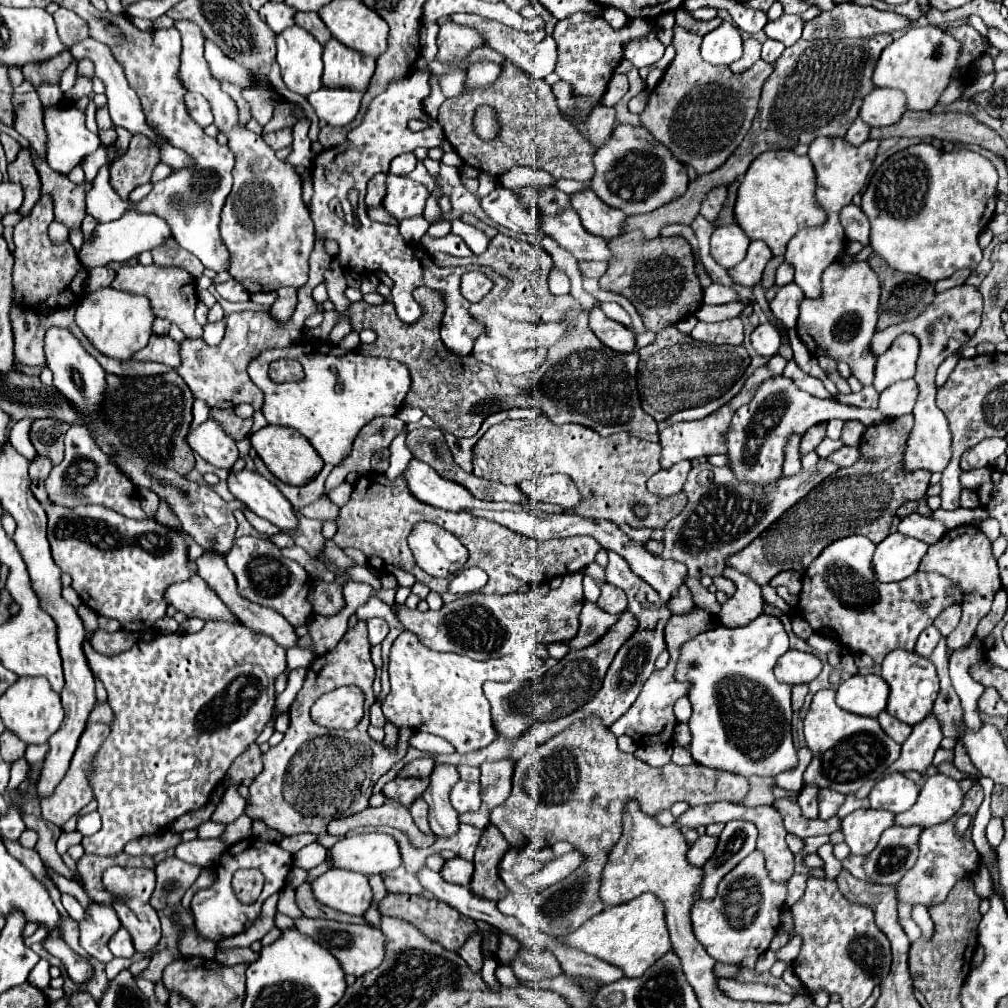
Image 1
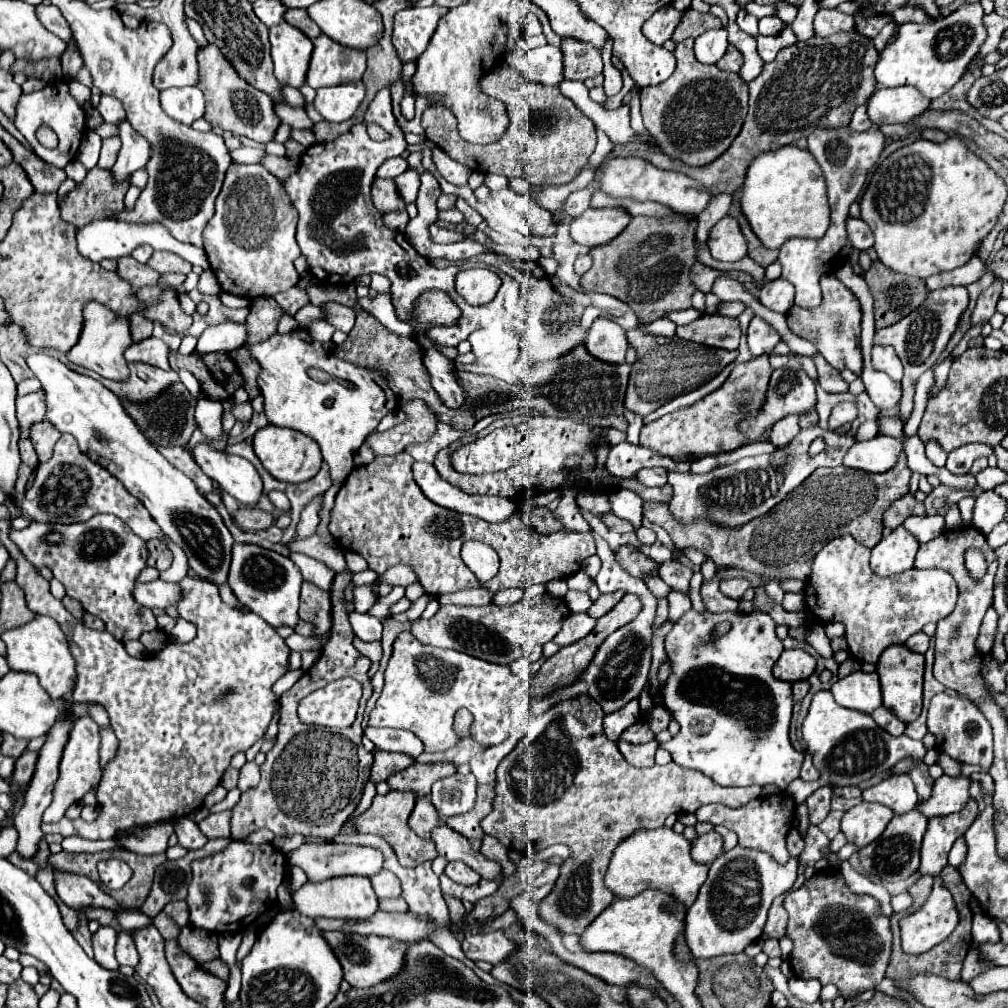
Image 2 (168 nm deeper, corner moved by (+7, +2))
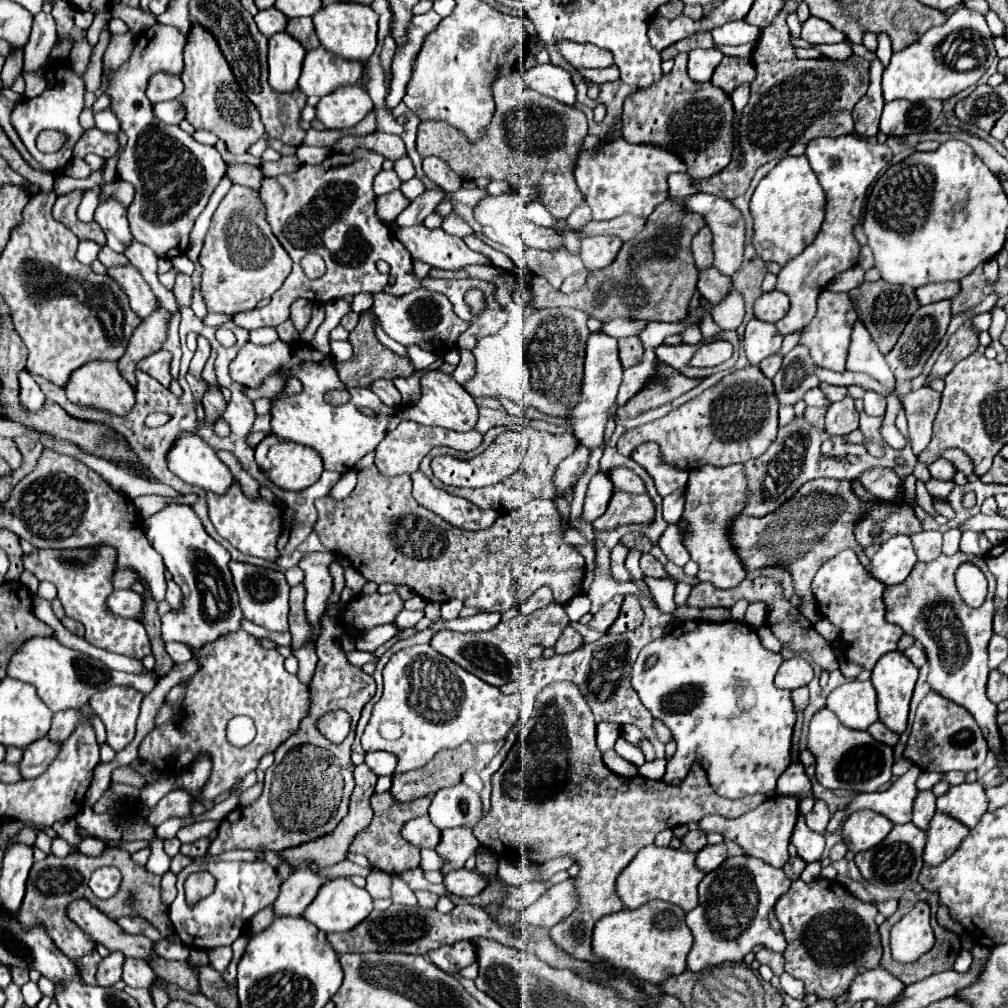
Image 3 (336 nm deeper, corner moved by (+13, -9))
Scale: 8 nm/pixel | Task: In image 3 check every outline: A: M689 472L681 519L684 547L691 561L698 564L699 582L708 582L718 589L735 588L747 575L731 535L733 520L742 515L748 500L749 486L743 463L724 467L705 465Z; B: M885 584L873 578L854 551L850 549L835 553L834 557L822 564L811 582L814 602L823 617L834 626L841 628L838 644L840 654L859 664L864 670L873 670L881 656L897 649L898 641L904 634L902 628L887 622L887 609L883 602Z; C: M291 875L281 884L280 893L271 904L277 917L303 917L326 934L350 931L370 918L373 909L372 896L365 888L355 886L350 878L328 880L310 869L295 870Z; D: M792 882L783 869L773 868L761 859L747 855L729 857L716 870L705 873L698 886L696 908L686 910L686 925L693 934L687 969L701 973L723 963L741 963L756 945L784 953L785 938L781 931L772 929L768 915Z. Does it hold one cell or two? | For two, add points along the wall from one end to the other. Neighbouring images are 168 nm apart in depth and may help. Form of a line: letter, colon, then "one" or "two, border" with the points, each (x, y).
A: one
B: one
C: two, border (327, 879), (301, 913), (302, 916)
D: one

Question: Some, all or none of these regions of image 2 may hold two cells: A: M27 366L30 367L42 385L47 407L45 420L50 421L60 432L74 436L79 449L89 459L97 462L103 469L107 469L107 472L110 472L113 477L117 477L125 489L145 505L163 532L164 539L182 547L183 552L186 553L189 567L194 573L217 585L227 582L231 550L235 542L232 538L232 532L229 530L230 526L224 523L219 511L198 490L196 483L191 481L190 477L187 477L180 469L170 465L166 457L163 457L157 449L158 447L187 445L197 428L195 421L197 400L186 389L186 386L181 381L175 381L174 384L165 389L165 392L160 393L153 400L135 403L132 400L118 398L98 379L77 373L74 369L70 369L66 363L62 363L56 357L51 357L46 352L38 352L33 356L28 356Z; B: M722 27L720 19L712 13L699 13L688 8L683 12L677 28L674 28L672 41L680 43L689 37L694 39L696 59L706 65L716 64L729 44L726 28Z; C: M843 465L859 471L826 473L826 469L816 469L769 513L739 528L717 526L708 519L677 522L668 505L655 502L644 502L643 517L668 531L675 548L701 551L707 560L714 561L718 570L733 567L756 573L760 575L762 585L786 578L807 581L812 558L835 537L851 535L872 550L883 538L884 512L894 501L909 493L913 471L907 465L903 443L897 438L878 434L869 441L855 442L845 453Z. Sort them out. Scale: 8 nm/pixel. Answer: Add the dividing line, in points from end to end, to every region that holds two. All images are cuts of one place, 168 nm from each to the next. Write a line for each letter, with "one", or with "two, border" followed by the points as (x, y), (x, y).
A: two, border (120, 398), (119, 402), (125, 412), (145, 438), (156, 448)
B: two, border (721, 28), (706, 30), (694, 39)
C: two, border (902, 452), (897, 455), (893, 466), (884, 472), (859, 470)

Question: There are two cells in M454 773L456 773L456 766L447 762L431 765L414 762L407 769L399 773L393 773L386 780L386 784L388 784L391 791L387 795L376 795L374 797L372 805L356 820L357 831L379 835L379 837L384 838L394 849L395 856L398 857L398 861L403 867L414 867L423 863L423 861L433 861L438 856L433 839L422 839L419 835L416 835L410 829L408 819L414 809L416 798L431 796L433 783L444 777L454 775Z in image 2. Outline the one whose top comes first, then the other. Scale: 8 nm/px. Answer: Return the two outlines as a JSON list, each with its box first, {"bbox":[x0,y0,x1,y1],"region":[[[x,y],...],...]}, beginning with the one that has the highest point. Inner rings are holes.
[{"bbox":[386,762,456,797],"region":[[[442,762],[431,765],[413,763],[399,773],[393,773],[386,784],[393,791],[412,792],[416,797],[431,796],[431,788],[435,781],[454,775],[456,766]]]},{"bbox":[357,791,438,867],"region":[[[389,791],[387,795],[376,795],[372,805],[362,813],[357,822],[357,831],[365,834],[375,834],[384,838],[394,849],[395,856],[403,867],[414,867],[423,861],[433,861],[438,852],[432,838],[422,839],[408,825],[410,813],[414,809],[416,795],[412,792]]]}]

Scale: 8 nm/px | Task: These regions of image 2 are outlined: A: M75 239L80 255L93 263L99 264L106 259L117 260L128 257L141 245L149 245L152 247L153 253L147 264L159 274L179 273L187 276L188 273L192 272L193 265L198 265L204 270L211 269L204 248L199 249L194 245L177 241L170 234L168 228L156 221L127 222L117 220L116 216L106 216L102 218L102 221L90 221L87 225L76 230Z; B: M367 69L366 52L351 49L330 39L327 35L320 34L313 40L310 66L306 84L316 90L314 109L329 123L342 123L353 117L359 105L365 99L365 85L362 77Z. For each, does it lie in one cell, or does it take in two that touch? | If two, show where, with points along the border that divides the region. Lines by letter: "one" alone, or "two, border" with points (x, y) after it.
A: two, border (153, 250), (162, 249), (174, 252), (185, 258), (192, 266)
B: two, border (360, 81), (327, 85), (315, 89)

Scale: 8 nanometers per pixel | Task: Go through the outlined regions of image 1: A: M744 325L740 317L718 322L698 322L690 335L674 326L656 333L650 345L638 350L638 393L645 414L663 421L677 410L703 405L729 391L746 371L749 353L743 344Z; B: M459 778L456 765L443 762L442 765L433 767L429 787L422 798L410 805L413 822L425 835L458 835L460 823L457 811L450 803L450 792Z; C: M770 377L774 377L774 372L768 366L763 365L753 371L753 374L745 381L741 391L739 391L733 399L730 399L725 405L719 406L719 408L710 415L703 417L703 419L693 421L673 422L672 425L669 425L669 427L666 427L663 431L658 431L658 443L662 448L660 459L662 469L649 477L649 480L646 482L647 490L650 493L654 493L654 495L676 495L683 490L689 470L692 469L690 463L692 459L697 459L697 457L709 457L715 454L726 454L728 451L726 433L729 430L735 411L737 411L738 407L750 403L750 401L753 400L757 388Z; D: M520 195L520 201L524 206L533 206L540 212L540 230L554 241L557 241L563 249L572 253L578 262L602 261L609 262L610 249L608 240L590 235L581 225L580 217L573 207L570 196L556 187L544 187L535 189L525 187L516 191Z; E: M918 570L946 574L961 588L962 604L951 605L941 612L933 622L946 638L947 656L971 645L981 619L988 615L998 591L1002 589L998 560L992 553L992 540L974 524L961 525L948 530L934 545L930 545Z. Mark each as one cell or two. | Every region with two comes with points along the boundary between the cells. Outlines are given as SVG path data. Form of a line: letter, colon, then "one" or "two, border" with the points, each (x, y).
A: two, border (689, 335), (696, 340), (712, 344), (741, 345)
B: two, border (422, 797), (427, 804), (427, 821), (429, 830), (433, 834)
C: two, border (689, 462), (683, 459), (662, 469)
D: one
E: two, border (960, 604), (961, 615), (959, 620), (946, 638)

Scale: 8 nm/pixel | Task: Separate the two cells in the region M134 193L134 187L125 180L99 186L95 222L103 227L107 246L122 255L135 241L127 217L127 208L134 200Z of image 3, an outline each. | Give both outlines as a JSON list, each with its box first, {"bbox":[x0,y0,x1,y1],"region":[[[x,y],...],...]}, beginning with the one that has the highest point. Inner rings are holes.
[{"bbox":[99,180,134,209],"region":[[[114,180],[110,184],[99,186],[99,201],[117,200],[126,209],[134,200],[134,187],[125,180]]]},{"bbox":[95,200,135,255],"region":[[[117,200],[99,201],[95,222],[104,229],[107,246],[125,255],[126,249],[135,241],[127,217],[127,209]]]}]

